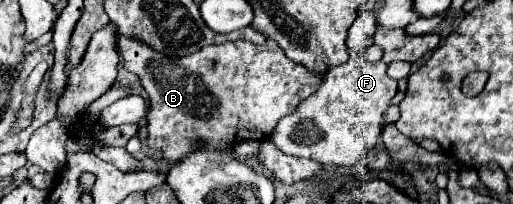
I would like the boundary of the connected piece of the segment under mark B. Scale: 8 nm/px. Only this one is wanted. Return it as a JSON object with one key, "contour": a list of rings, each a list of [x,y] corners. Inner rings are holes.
{"contour":[[[117,32],[117,52],[123,58],[123,66],[133,72],[149,96],[147,114],[147,146],[159,150],[161,156],[171,164],[181,160],[193,148],[193,138],[207,138],[213,146],[233,146],[235,142],[255,138],[265,140],[273,132],[279,118],[291,114],[299,102],[311,96],[321,78],[309,74],[305,66],[291,62],[275,40],[265,40],[263,46],[255,46],[243,40],[225,42],[221,46],[207,46],[195,54],[183,58],[167,58],[137,38],[129,38]]]}

